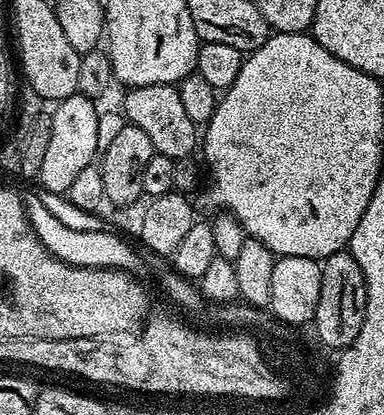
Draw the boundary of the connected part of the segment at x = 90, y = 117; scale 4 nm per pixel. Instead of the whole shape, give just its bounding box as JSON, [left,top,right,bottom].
[36,96,99,193]

